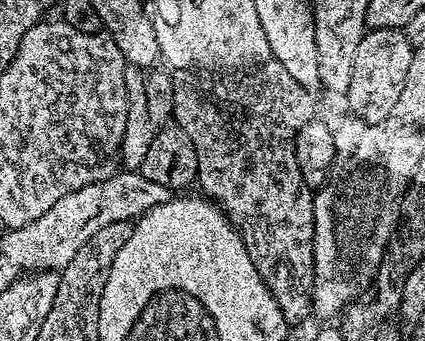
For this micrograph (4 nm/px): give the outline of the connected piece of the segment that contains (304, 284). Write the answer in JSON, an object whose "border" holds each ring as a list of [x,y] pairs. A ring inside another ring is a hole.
{"border":[[[271,57],[267,63],[259,63],[249,73],[243,74],[239,83],[217,83],[217,78],[203,77],[201,74],[192,71],[174,71],[172,78],[174,80],[174,92],[172,93],[172,101],[174,102],[173,122],[180,125],[180,129],[184,129],[184,133],[188,133],[188,137],[192,140],[192,146],[196,148],[196,161],[198,162],[197,186],[202,186],[201,194],[209,199],[211,203],[222,208],[222,214],[226,220],[233,225],[238,236],[242,238],[244,245],[248,251],[248,257],[252,259],[252,265],[256,267],[256,273],[260,275],[267,290],[270,291],[271,297],[276,305],[279,306],[280,313],[287,321],[293,319],[302,319],[307,314],[311,314],[310,294],[314,288],[314,254],[312,253],[312,241],[314,240],[314,191],[304,181],[304,177],[300,173],[300,165],[296,161],[296,153],[294,152],[294,138],[300,133],[300,129],[304,129],[304,125],[308,125],[315,118],[314,115],[314,99],[311,92],[304,85],[300,85],[298,81],[293,80],[289,75],[288,69],[284,69],[284,65],[280,65]]]}

